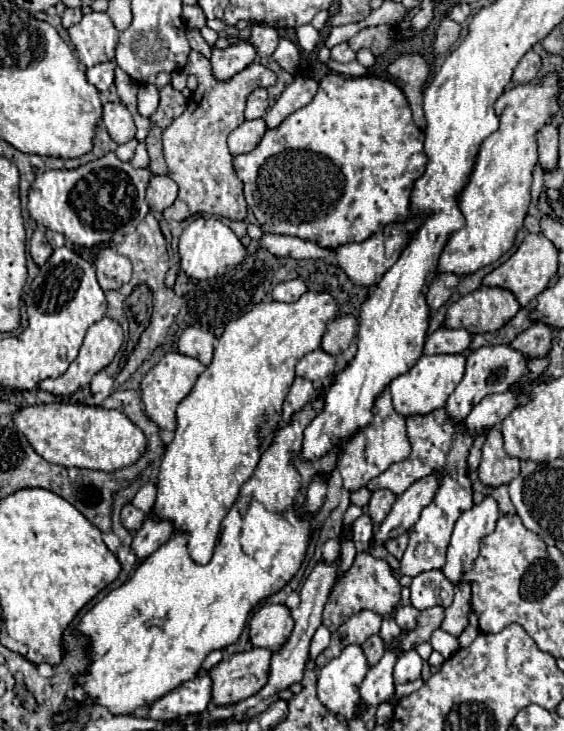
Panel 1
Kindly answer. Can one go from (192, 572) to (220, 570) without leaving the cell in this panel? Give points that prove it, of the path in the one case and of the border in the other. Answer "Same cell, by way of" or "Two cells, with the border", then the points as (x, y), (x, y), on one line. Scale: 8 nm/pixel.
Same cell, by way of (206, 571)

